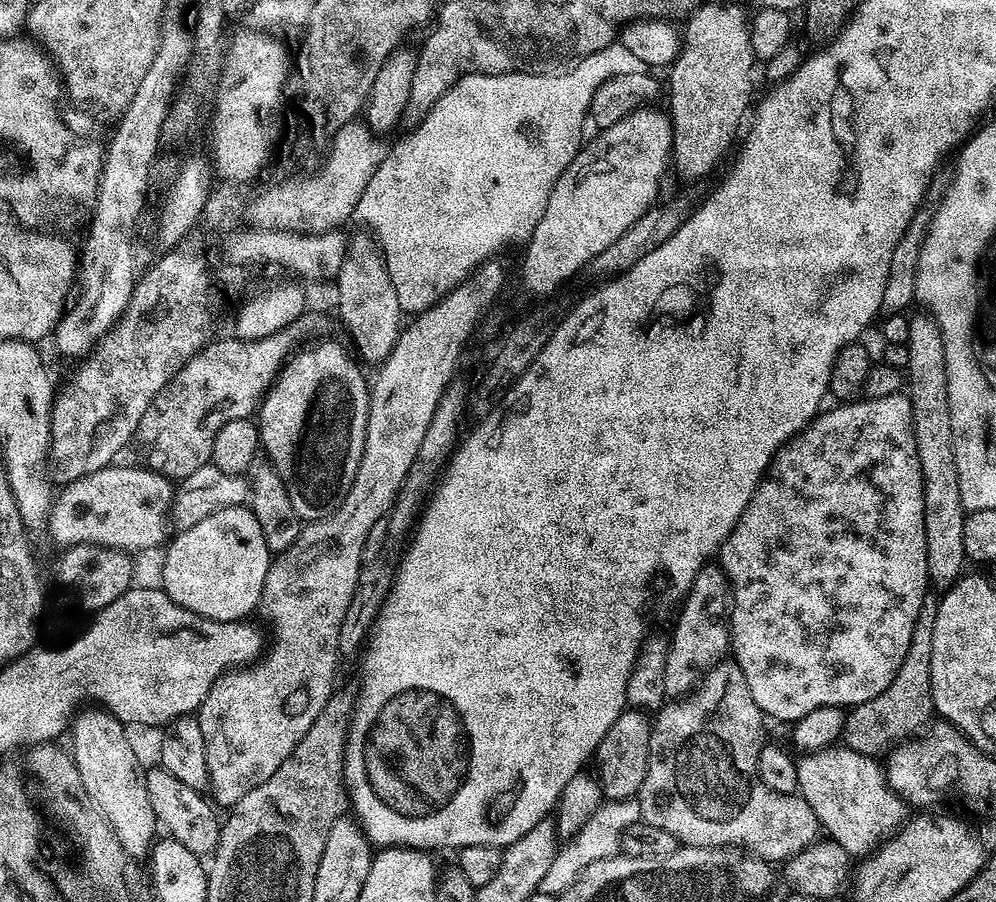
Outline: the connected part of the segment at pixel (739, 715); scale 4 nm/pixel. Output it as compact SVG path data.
M734 662L718 664L708 672L708 675L704 677L699 687L687 698L680 698L675 702L665 703L664 707L655 713L654 719L651 721L650 758L646 766L646 778L642 778L642 786L638 793L641 821L650 826L658 826L661 830L670 830L670 834L674 834L677 842L689 848L713 848L723 844L734 844L745 846L755 852L757 856L769 862L777 862L776 860L787 862L799 854L799 852L817 843L822 836L822 827L820 820L814 814L814 810L810 810L810 802L806 802L803 796L799 794L775 792L766 786L765 782L762 782L762 778L759 777L759 752L766 745L764 723L766 723L765 714L758 706L758 702L754 702L754 698L750 694L750 686L746 686L746 678L742 674L740 667Z

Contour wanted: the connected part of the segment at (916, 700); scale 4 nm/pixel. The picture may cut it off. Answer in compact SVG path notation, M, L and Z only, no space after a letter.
M925 595L922 610L918 610L918 618L914 622L914 634L910 634L910 650L906 650L902 666L898 666L890 686L886 686L878 698L856 705L845 715L843 747L876 758L881 755L879 752L887 753L897 745L919 737L933 723L930 654L934 654L934 618L939 605L935 595Z

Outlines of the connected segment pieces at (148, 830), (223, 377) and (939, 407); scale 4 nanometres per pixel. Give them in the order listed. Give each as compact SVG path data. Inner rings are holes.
M91 707L85 712L77 711L70 725L72 760L78 766L86 794L90 794L90 798L110 822L118 842L122 842L131 856L147 857L157 839L158 825L150 806L150 794L146 790L145 769L140 769L136 748L128 737L129 729L103 707Z
M285 330L257 340L216 338L198 354L194 354L194 358L184 363L179 374L157 394L154 402L150 402L144 415L142 437L144 436L145 442L148 443L147 467L167 476L173 482L179 482L194 474L194 470L209 464L214 450L214 438L218 438L218 430L222 430L226 422L249 419L259 409L265 392L276 380L277 373L290 355L292 334L291 331Z
M920 310L917 316L908 316L910 326L909 364L906 369L906 395L912 403L912 429L918 450L918 466L924 479L924 525L926 526L926 566L928 579L933 585L947 586L959 579L965 571L966 557L962 546L962 526L965 511L962 506L962 490L958 490L958 466L954 462L954 446L950 430L950 406L946 390L946 346L942 342L942 330L927 311Z

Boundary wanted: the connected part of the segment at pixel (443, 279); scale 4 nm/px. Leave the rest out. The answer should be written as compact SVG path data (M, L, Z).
M619 42L607 44L602 50L590 54L586 58L577 60L567 70L556 76L535 76L525 72L503 72L502 74L470 74L464 76L415 125L413 132L408 132L392 149L384 152L384 161L374 170L374 178L366 182L366 190L362 190L362 198L358 198L358 206L354 210L352 220L365 224L376 235L375 243L384 258L384 265L390 274L390 282L394 282L394 294L398 294L398 306L401 313L419 314L430 306L434 306L443 296L450 294L462 281L471 276L481 264L493 259L499 248L512 244L515 240L523 241L531 236L536 223L542 218L546 210L546 202L550 198L556 180L568 168L568 164L576 157L581 147L580 127L584 124L584 115L596 96L596 91L604 83L611 81L618 74L646 74L650 70L646 62L641 62L626 46Z

